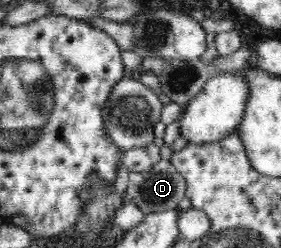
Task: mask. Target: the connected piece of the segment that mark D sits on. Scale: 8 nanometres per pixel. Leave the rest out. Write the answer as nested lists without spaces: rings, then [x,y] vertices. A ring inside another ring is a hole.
[[[159,160],[149,172],[131,172],[125,200],[136,204],[146,215],[178,209],[185,198],[187,183],[171,161]]]

